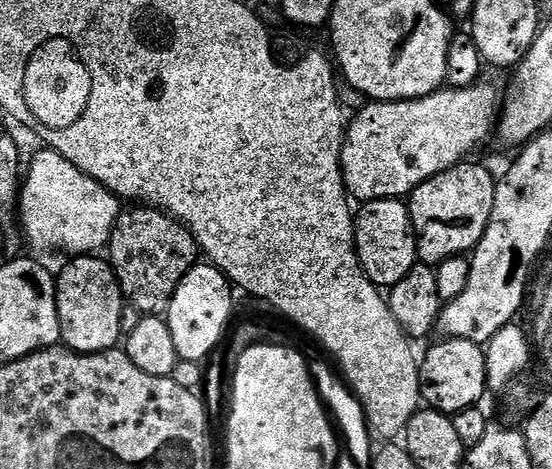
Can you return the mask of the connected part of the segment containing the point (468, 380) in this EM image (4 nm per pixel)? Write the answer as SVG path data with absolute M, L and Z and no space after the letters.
M444 337L439 341L419 360L420 397L431 410L443 411L451 417L462 409L477 406L484 391L489 390L485 348L465 339Z

